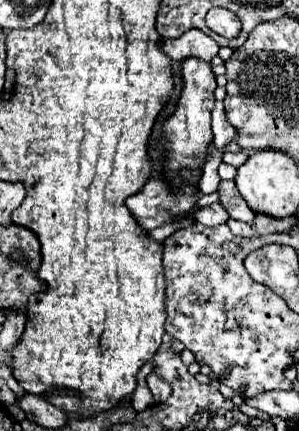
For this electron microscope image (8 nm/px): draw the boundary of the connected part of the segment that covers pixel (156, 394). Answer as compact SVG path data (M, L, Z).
M150 373L150 375L146 377L146 381L148 381L148 389L152 391L152 397L154 397L156 403L164 403L164 401L170 397L172 387L170 387L162 377Z

